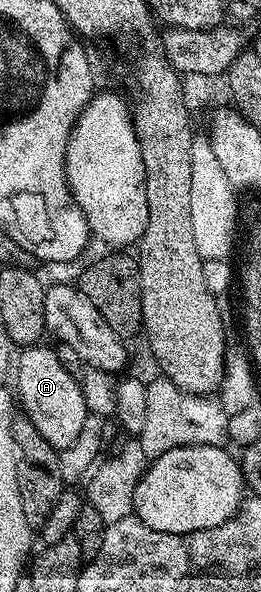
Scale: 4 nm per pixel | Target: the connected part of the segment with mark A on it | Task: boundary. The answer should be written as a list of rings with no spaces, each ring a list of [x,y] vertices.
[[[46,346],[24,347],[17,352],[16,379],[18,375],[18,395],[16,391],[16,399],[20,404],[21,414],[30,418],[32,425],[36,425],[36,429],[40,429],[40,434],[48,441],[48,445],[52,445],[60,452],[65,447],[73,445],[76,437],[80,437],[80,429],[84,429],[84,421],[88,412],[84,405],[84,393],[80,393],[80,385],[76,385],[72,373],[68,373],[68,369],[64,369],[57,350],[53,346]]]

